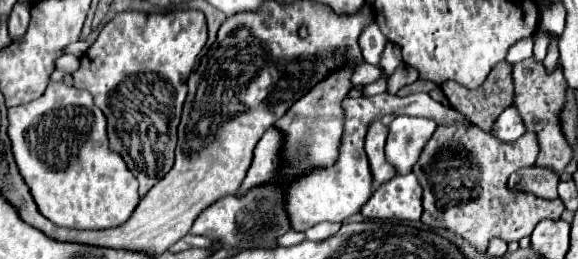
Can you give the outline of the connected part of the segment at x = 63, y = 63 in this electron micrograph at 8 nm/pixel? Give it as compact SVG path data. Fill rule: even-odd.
M64 54L64 56L56 62L56 68L72 74L72 72L76 72L76 70L80 68L80 58L74 56L74 54Z

